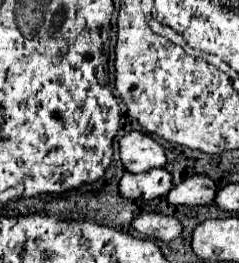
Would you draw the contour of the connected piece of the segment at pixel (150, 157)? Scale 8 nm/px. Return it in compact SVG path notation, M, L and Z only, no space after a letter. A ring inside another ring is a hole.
M128 132L120 138L120 160L128 172L148 172L166 164L164 148L148 132Z

